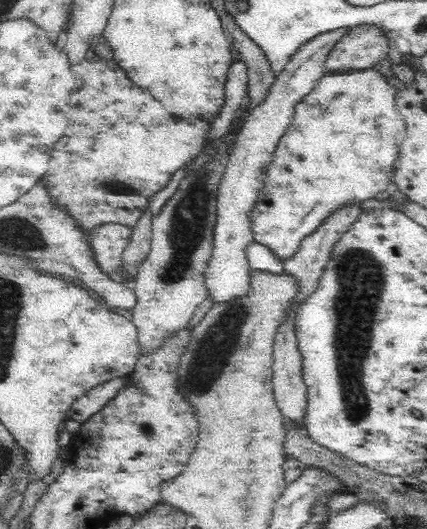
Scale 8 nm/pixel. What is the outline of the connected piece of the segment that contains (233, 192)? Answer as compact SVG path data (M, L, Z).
M346 28L323 33L311 41L304 43L286 63L286 66L276 75L275 82L265 101L256 105L246 115L245 121L235 141L235 149L229 157L216 199L216 220L212 229L213 241L202 271L202 285L211 305L222 305L239 301L249 293L250 265L245 249L253 242L246 227L246 211L256 200L258 185L258 167L270 160L278 137L290 124L292 105L298 102L306 93L313 91L317 81L324 77L324 63L333 49L335 42Z

